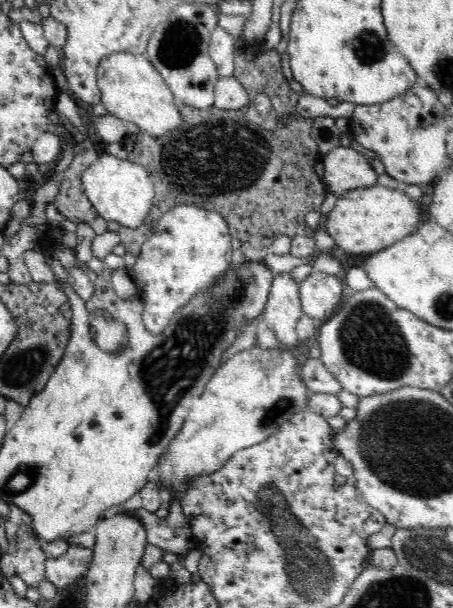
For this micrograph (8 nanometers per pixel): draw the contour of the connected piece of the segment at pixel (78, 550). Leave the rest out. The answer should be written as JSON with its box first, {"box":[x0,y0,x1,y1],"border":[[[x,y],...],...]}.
{"box":[45,545,92,590],"border":[[[70,545],[61,556],[46,560],[45,574],[47,579],[60,590],[64,590],[84,575],[92,555],[91,549]]]}

